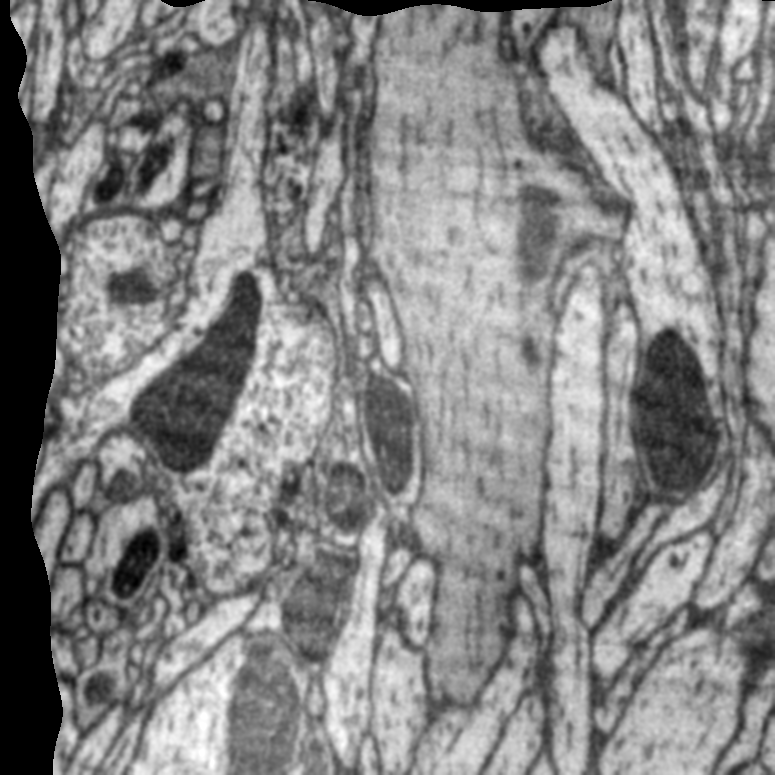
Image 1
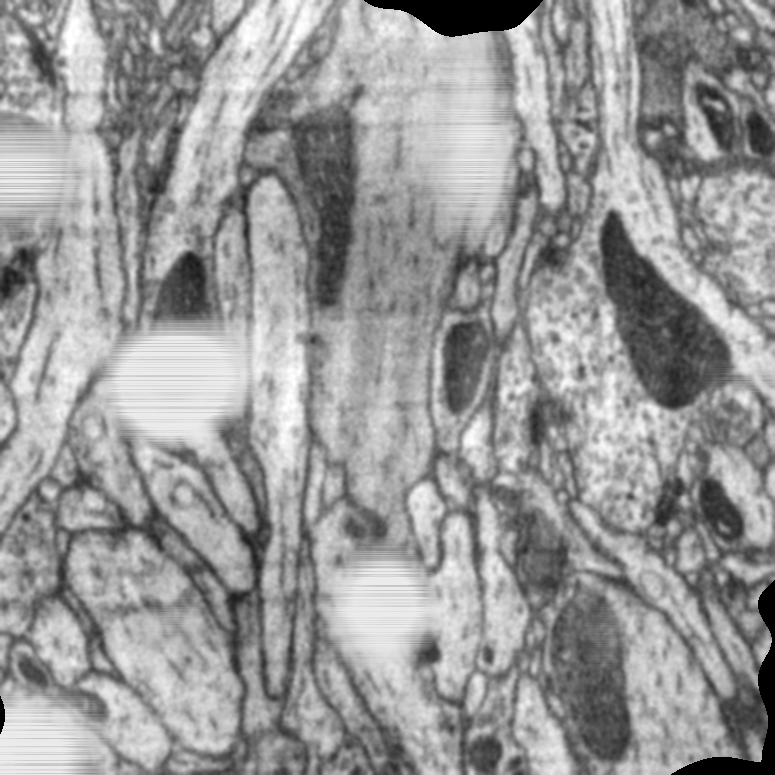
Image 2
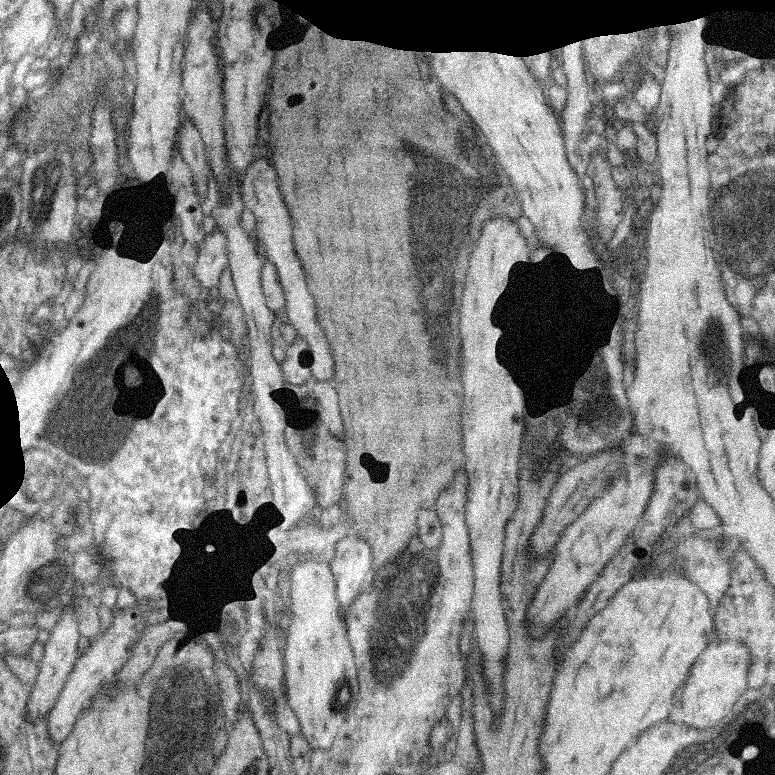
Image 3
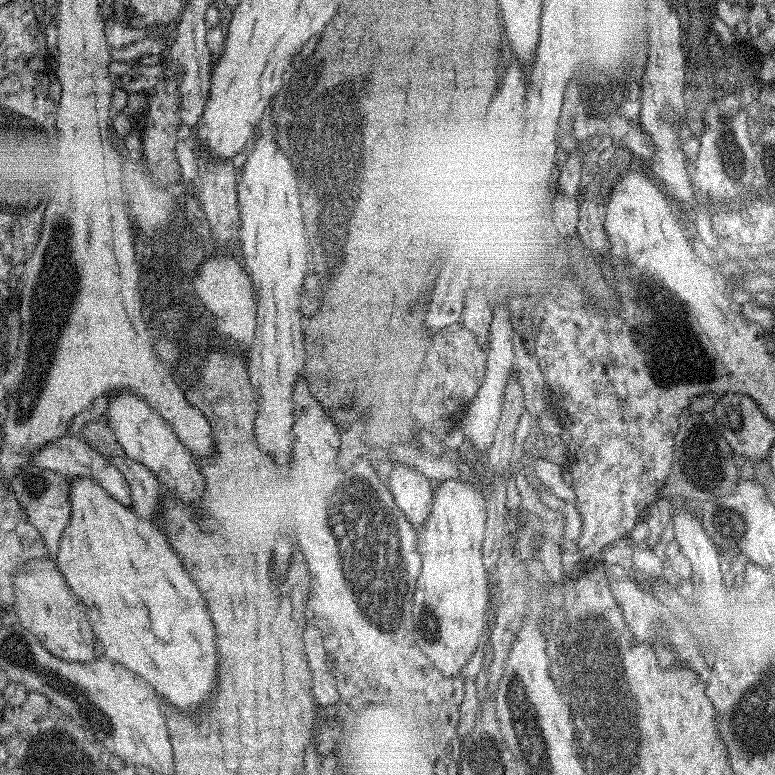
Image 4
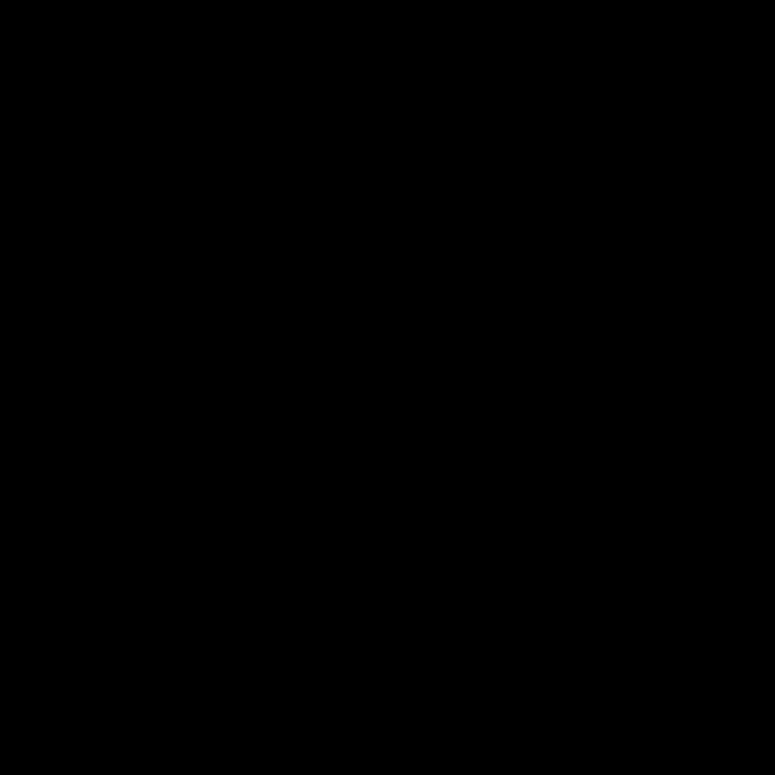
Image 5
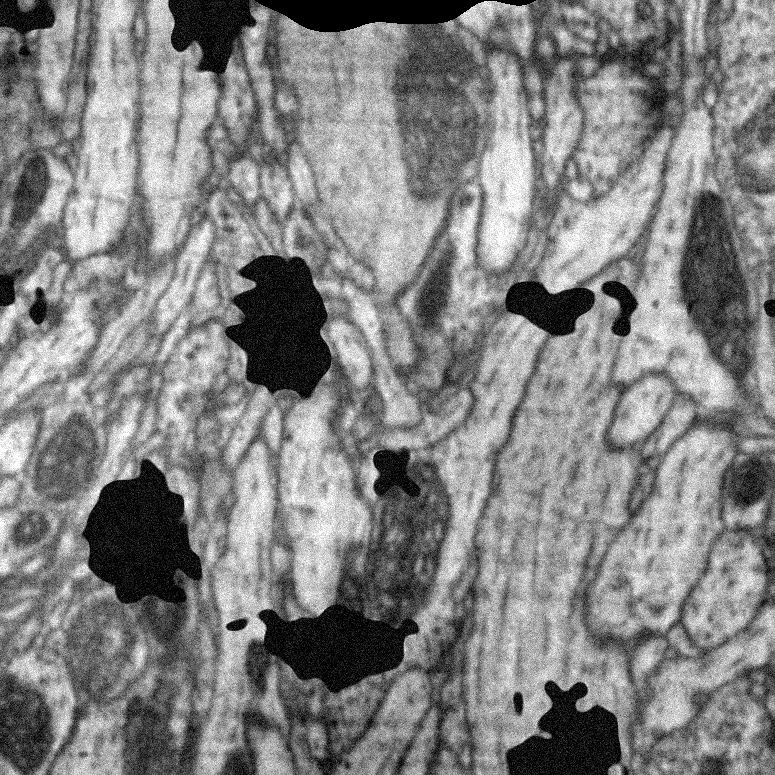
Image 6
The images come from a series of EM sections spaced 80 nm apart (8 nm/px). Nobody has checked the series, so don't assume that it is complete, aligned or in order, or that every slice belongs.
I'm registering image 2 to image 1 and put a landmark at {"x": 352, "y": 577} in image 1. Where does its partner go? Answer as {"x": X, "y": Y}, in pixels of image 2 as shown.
{"x": 500, "y": 509}

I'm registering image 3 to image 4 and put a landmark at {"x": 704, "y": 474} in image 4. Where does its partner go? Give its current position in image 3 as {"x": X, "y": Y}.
{"x": 66, "y": 536}

